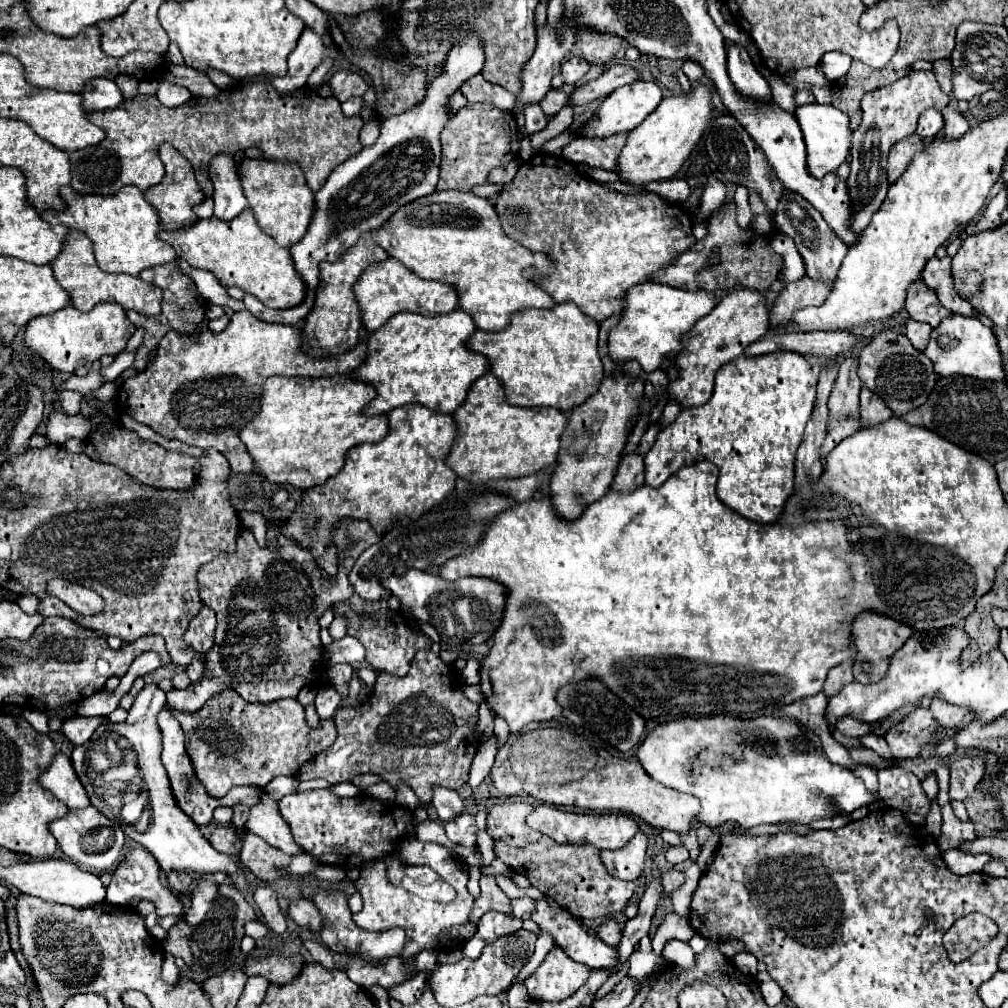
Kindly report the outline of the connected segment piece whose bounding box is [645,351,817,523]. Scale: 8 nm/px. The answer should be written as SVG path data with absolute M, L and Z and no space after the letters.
M777 351L761 357L739 355L737 359L723 365L721 371L717 371L715 391L705 405L681 409L675 423L659 431L653 447L645 455L645 485L659 487L681 467L707 459L719 469L717 497L729 509L755 523L773 523L779 517L787 497L793 493L795 451L813 411L815 385L817 371L803 355L797 355L793 351Z

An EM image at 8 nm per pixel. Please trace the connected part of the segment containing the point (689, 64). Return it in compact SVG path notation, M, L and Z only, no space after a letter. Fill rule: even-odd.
M685 61L683 63L683 73L689 77L691 83L699 83L703 79L703 69L693 61Z

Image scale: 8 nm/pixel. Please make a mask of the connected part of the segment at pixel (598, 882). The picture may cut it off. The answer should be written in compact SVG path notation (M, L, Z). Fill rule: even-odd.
M543 835L541 841L523 849L495 841L495 855L513 871L525 875L531 885L543 895L549 895L571 915L577 915L581 919L599 919L625 909L635 891L633 881L619 881L605 871L605 865L599 859L599 851L591 845L559 845L551 837Z

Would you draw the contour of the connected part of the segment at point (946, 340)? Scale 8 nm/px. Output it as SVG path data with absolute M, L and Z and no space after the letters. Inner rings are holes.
M949 315L931 331L929 345L923 351L935 365L939 377L949 375L967 375L983 381L1003 381L1003 363L1001 353L997 347L997 339L989 327L985 327L979 319L963 317L963 315Z

